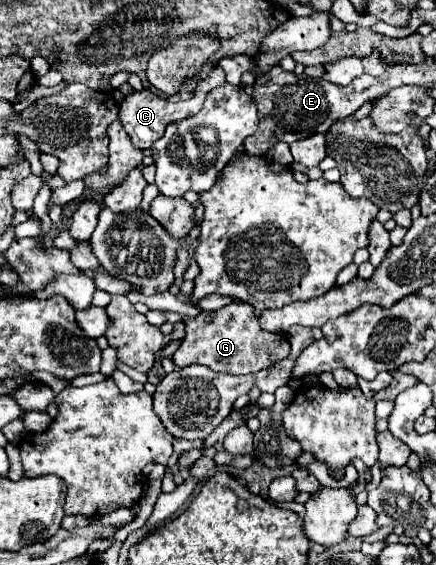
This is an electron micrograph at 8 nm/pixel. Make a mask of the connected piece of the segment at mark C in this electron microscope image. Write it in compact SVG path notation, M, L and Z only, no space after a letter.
M214 68L212 74L200 82L198 90L194 92L194 96L190 100L180 100L180 102L170 102L168 98L164 96L158 96L158 94L152 94L148 90L142 90L142 92L134 92L130 96L126 96L126 100L120 104L120 122L126 130L126 134L130 136L132 144L140 150L146 150L146 148L152 148L152 144L156 142L156 138L160 138L160 134L164 134L166 126L170 122L176 122L176 120L184 120L192 114L196 114L200 110L200 106L204 104L204 98L208 96L208 92L216 86L224 84L224 70L222 68Z

